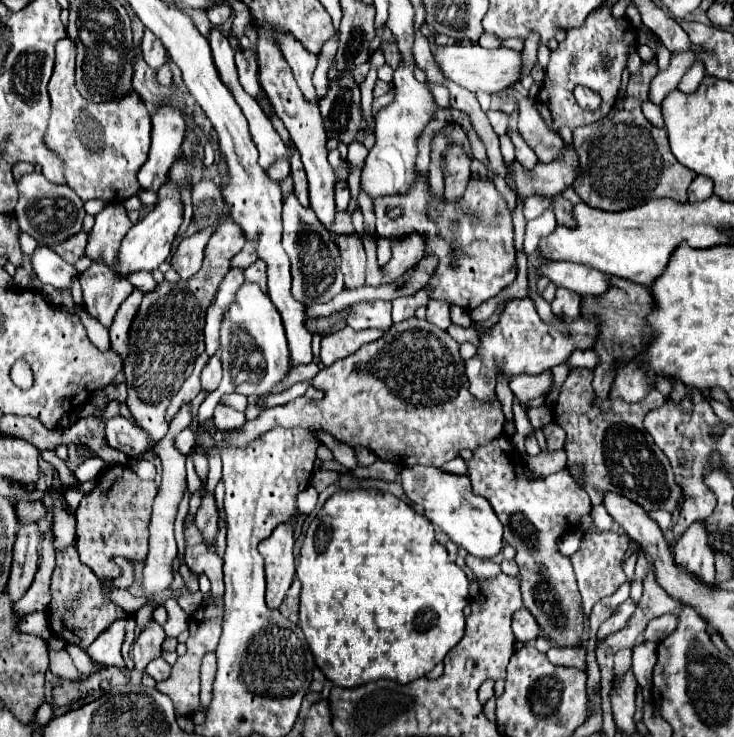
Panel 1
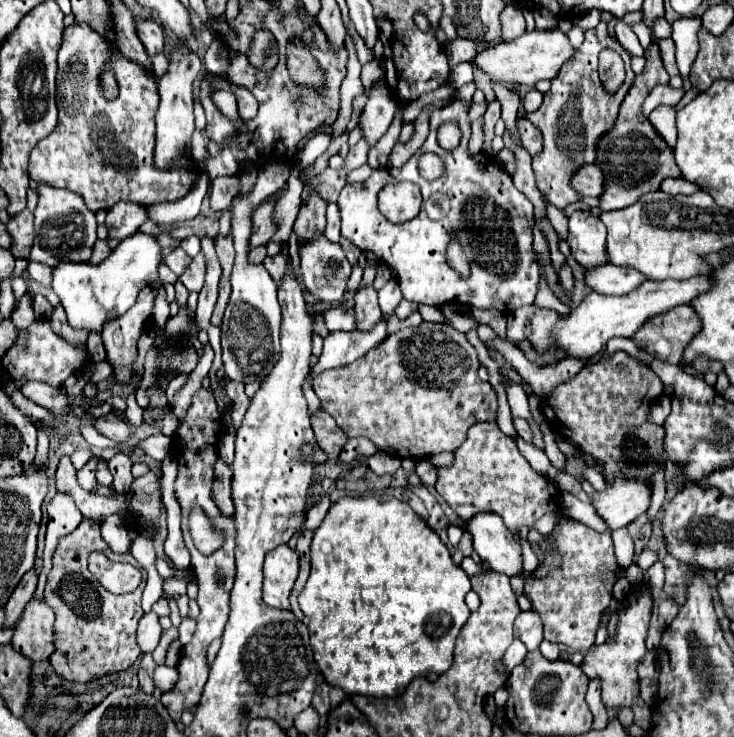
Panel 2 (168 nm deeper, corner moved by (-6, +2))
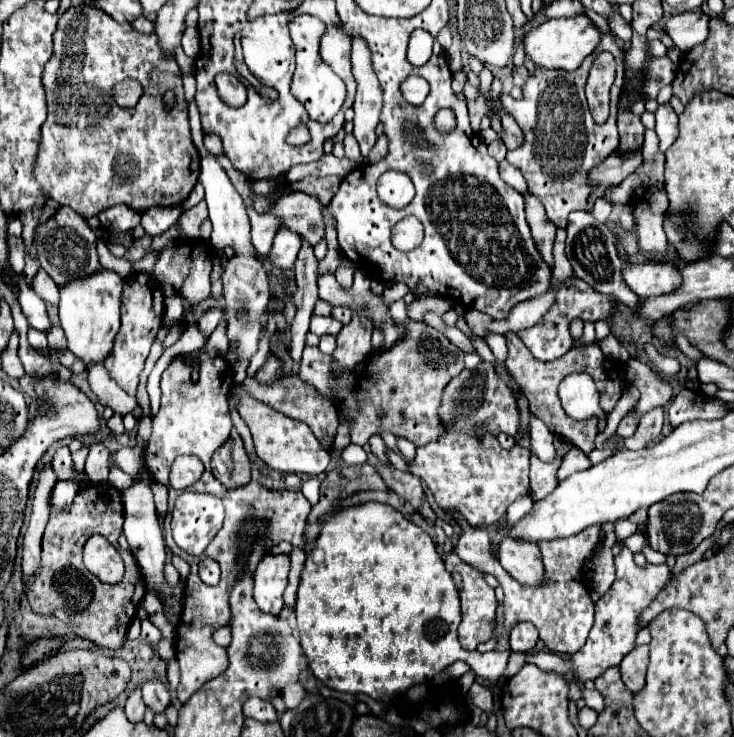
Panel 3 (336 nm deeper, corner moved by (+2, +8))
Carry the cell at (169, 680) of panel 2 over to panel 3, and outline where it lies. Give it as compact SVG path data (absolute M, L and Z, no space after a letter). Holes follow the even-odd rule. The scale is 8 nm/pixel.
M159 680L147 682L143 686L143 702L145 702L145 706L149 706L153 710L153 714L163 712L169 706L169 692L167 692L165 684L161 684Z

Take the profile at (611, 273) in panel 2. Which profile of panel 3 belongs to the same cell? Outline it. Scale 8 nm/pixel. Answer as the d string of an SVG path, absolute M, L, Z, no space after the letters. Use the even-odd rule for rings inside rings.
M651 262L641 264L641 266L625 264L623 280L639 298L669 294L669 292L673 292L673 288L677 290L677 286L681 286L679 266L651 264Z

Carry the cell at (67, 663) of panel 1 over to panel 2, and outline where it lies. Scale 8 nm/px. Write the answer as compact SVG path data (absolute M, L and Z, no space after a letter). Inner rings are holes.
M31 600L15 626L15 636L11 640L13 648L29 656L31 660L49 660L55 652L53 644L53 610L45 600Z

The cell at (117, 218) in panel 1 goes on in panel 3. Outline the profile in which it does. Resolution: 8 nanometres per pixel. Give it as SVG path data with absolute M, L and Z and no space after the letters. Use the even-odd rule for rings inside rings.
M113 206L109 210L103 210L97 218L101 220L101 226L105 230L117 234L117 232L133 230L139 224L141 214L137 214L135 210L129 210L127 206Z

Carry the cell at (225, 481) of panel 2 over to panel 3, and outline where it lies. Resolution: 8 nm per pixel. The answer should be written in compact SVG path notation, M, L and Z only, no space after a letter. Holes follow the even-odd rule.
M233 428L229 440L213 454L213 476L227 488L239 488L251 480L251 462L239 432Z

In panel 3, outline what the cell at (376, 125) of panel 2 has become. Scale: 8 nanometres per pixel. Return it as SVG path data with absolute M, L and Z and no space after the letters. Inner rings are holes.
M361 38L353 40L351 62L353 62L353 76L357 80L357 96L355 96L355 104L353 104L353 110L355 110L353 134L359 142L361 154L365 158L377 140L375 128L379 124L379 112L381 112L383 98L381 98L381 86L371 68L369 48L365 46L365 42Z

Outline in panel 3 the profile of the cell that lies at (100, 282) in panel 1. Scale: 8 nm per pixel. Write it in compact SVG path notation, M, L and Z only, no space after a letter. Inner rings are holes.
M133 272L131 276L125 278L121 298L123 298L123 302L121 302L121 330L115 338L111 358L105 360L105 368L109 370L111 378L129 396L135 396L137 384L139 384L139 372L143 370L143 364L145 364L145 360L149 356L149 350L151 350L151 344L157 338L157 332L161 328L165 296L163 296L161 284L157 284L157 280L151 274Z

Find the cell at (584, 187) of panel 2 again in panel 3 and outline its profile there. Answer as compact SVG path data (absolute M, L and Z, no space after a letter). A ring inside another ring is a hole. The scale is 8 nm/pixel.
M633 150L633 154L611 154L605 162L601 162L591 174L591 182L597 188L609 188L609 184L623 182L629 174L633 174L641 166L641 150Z

